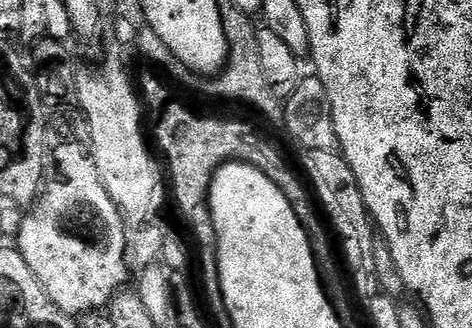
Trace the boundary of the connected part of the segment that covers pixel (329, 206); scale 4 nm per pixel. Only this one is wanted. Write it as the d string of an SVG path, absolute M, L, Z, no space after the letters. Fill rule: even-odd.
M305 149L302 155L304 155L303 177L310 183L323 213L327 215L330 222L332 217L332 222L336 225L341 240L344 241L344 258L348 261L349 272L352 273L351 289L353 291L356 289L361 294L361 299L373 298L380 293L378 272L374 272L374 244L372 243L374 226L370 221L368 209L364 207L358 180L339 149L326 151Z

